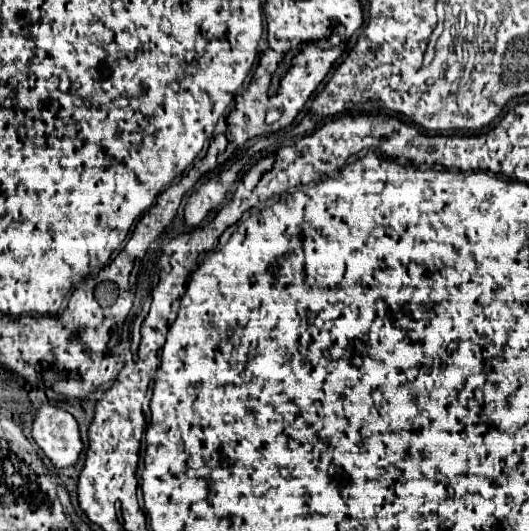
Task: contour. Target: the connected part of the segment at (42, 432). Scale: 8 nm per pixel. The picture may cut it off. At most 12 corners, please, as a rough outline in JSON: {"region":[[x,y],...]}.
{"region":[[40,405],[32,439],[62,469],[76,463],[82,441],[76,419]]}

